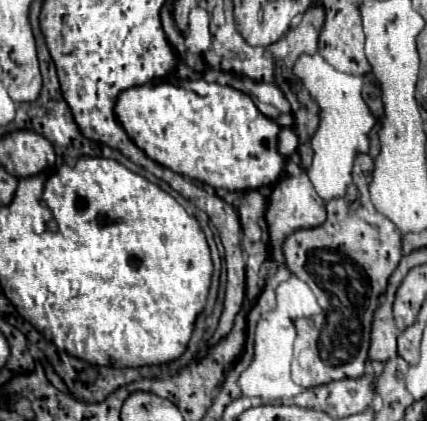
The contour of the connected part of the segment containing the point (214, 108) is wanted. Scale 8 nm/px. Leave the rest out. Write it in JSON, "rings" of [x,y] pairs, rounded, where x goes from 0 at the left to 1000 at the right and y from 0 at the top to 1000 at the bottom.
{"rings":[[[361,185],[333,204],[309,204],[309,209],[295,209],[281,219],[276,238],[272,238],[272,252],[267,252],[267,271],[272,271],[272,285],[286,295],[286,304],[295,309],[295,318],[304,323],[304,333],[342,361],[342,371],[370,390],[379,390],[384,399],[403,404],[403,409],[417,409],[426,418],[440,418],[440,423],[454,423],[464,432],[478,432],[478,437],[492,437],[496,447],[525,447],[525,451],[543,451],[543,456],[567,456],[567,451],[600,451],[609,442],[632,442],[642,432],[656,428],[660,418],[660,399],[665,399],[665,371],[651,366],[646,356],[646,323],[651,323],[651,309],[656,299],[623,280],[618,271],[609,271],[609,261],[595,252],[590,233],[539,209],[539,204],[515,204],[515,200],[487,200],[482,190],[422,190],[422,185]]]}

